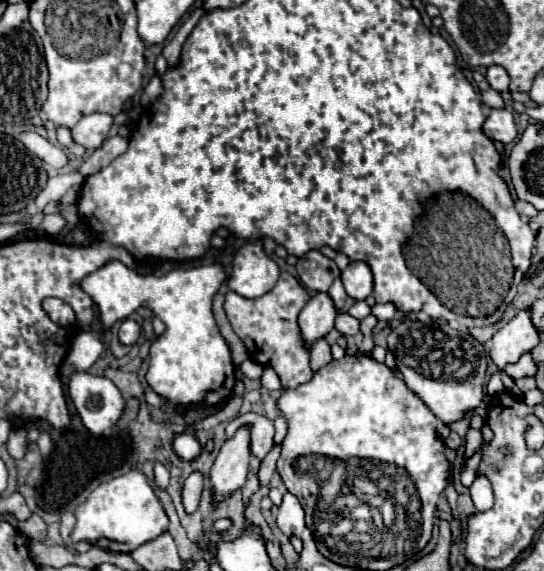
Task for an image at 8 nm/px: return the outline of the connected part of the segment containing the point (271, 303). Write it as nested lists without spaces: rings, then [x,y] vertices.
[[[282,272],[278,284],[260,298],[248,300],[236,292],[226,294],[224,312],[234,332],[248,348],[250,358],[262,366],[274,368],[284,388],[296,388],[304,382],[310,382],[314,376],[314,370],[310,368],[310,350],[306,348],[298,328],[298,314],[308,300],[310,296],[306,288],[288,272]]]

